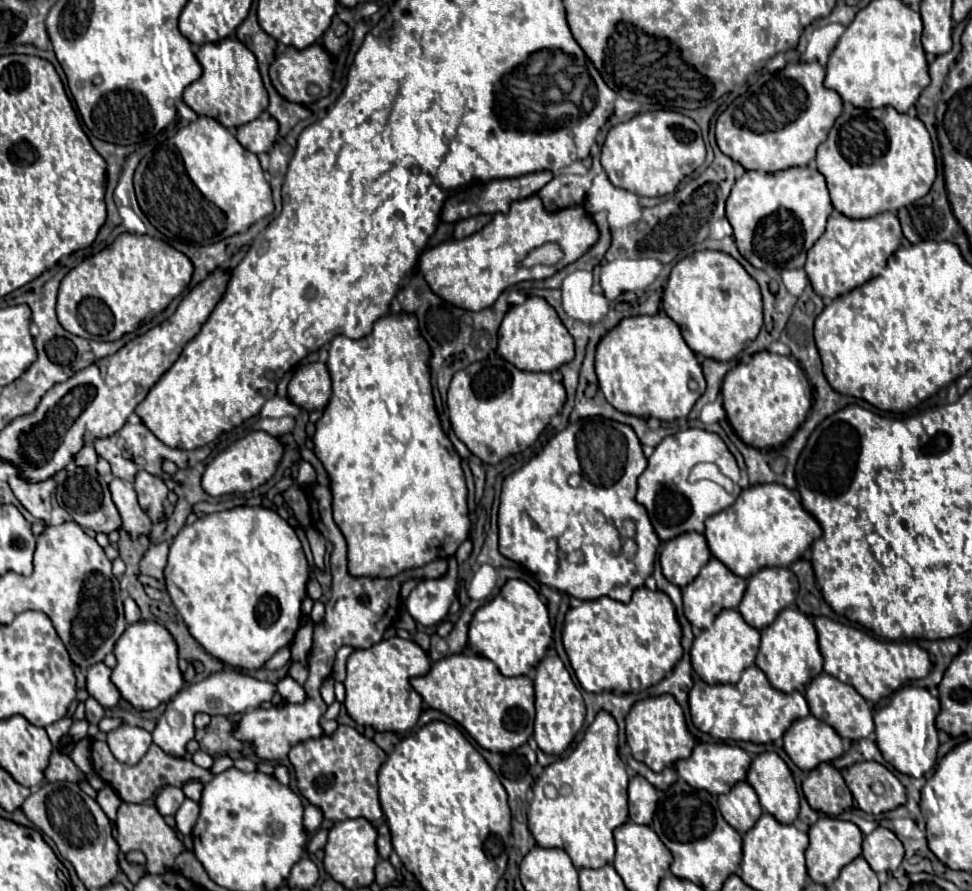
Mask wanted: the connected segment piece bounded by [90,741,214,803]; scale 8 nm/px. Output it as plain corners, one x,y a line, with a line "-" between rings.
92,741
92,767
96,771
96,775
108,783
116,793
118,797
124,801
124,803
144,803
148,799
152,799
156,795
158,789
166,787
166,785
174,785
174,787
184,787
188,781
200,781
200,783
208,783
214,779
214,773
210,769
202,769
198,767
194,761
190,759
180,759
180,757
174,757
174,755
168,755
164,753
158,745
152,745
148,749
148,753
136,763
136,765
126,765
126,763
120,763
106,741

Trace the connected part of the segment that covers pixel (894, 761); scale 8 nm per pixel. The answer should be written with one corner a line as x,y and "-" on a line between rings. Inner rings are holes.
902,687
892,695
892,701
874,715
876,745
884,759
900,773
910,777
924,777
934,769
938,751
936,715
940,713
940,701
924,687

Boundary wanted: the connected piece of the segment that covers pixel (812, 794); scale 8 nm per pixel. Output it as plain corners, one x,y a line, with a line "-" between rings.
820,763
816,769
812,769
802,783
802,791
808,805
814,811
826,815
836,817
848,807
852,807
852,793
844,783
842,773
830,763

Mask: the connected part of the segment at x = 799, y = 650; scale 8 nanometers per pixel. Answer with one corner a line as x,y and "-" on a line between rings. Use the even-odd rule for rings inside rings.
782,609
778,613
778,619
762,629
762,643
756,655
756,665
766,673
774,689
784,693
792,691
804,693
810,679
820,675
824,667
824,659
818,647
818,635
808,615
796,609

